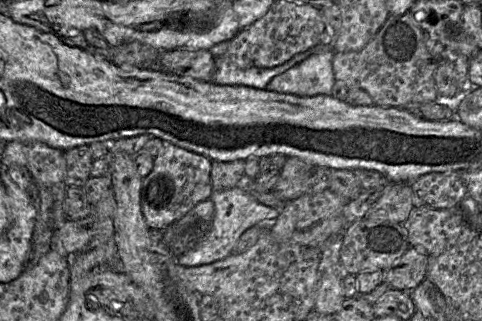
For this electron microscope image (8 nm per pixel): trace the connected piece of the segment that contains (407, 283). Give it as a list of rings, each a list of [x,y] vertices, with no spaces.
[[[410,245],[392,266],[383,270],[384,282],[403,292],[412,291],[427,277],[429,259],[424,250]]]

